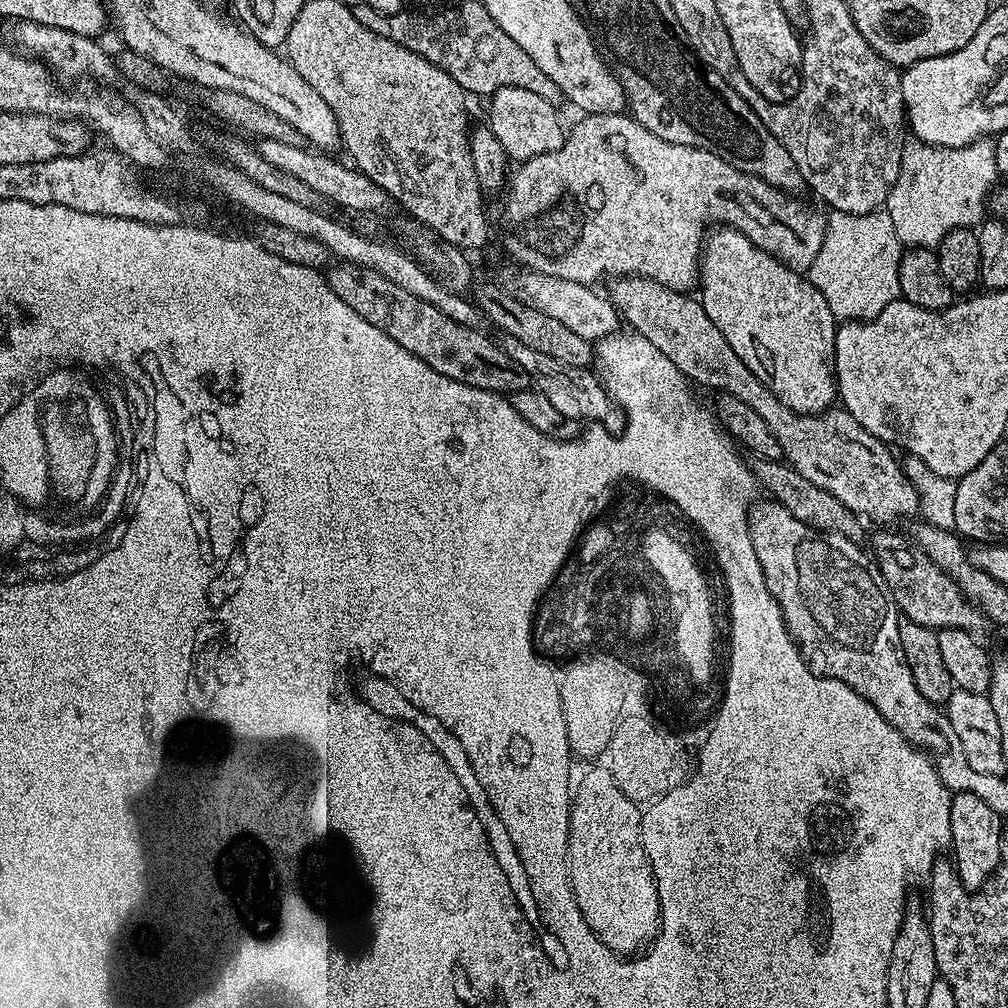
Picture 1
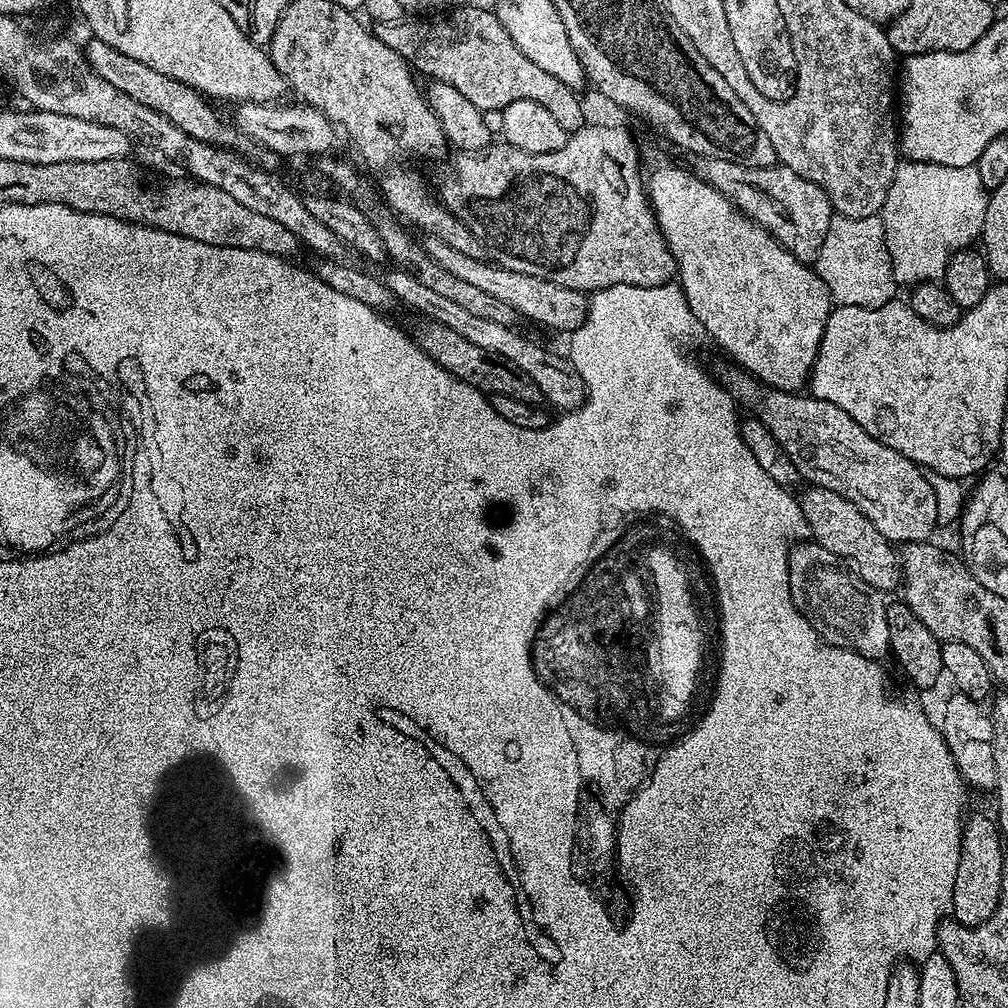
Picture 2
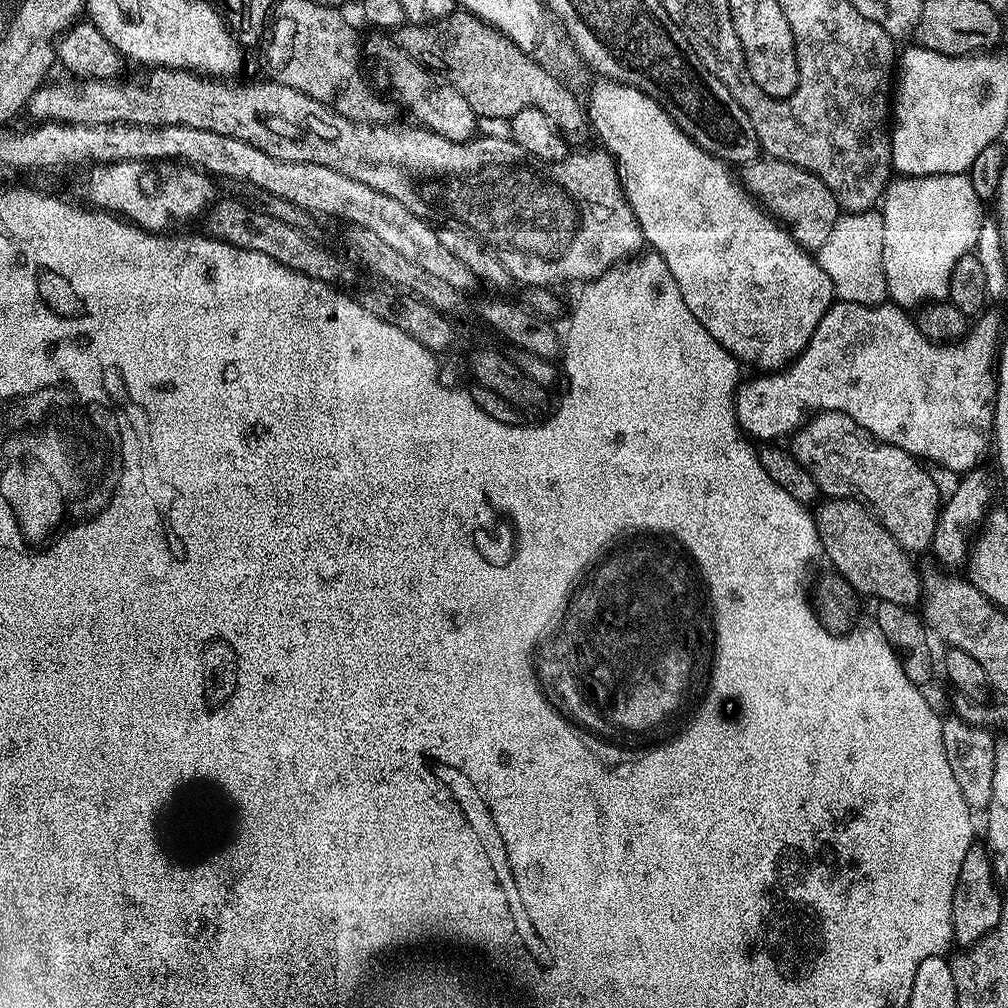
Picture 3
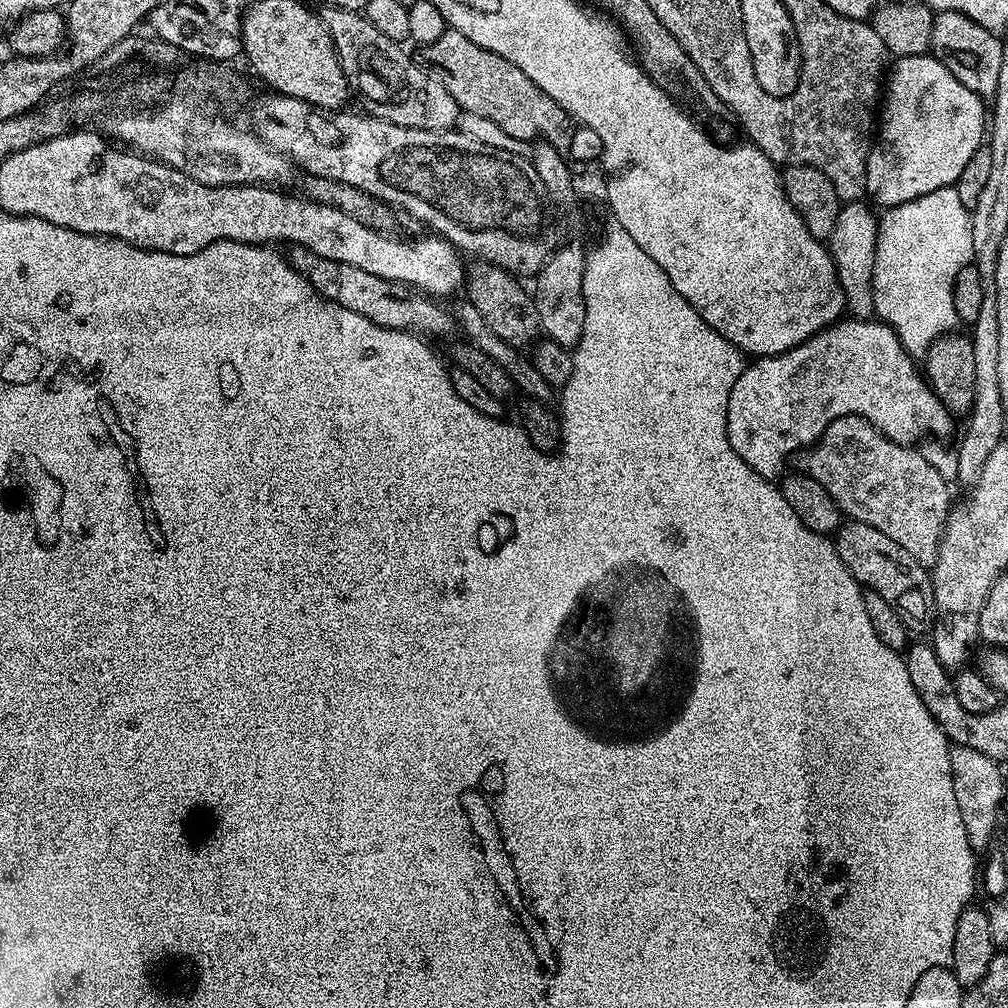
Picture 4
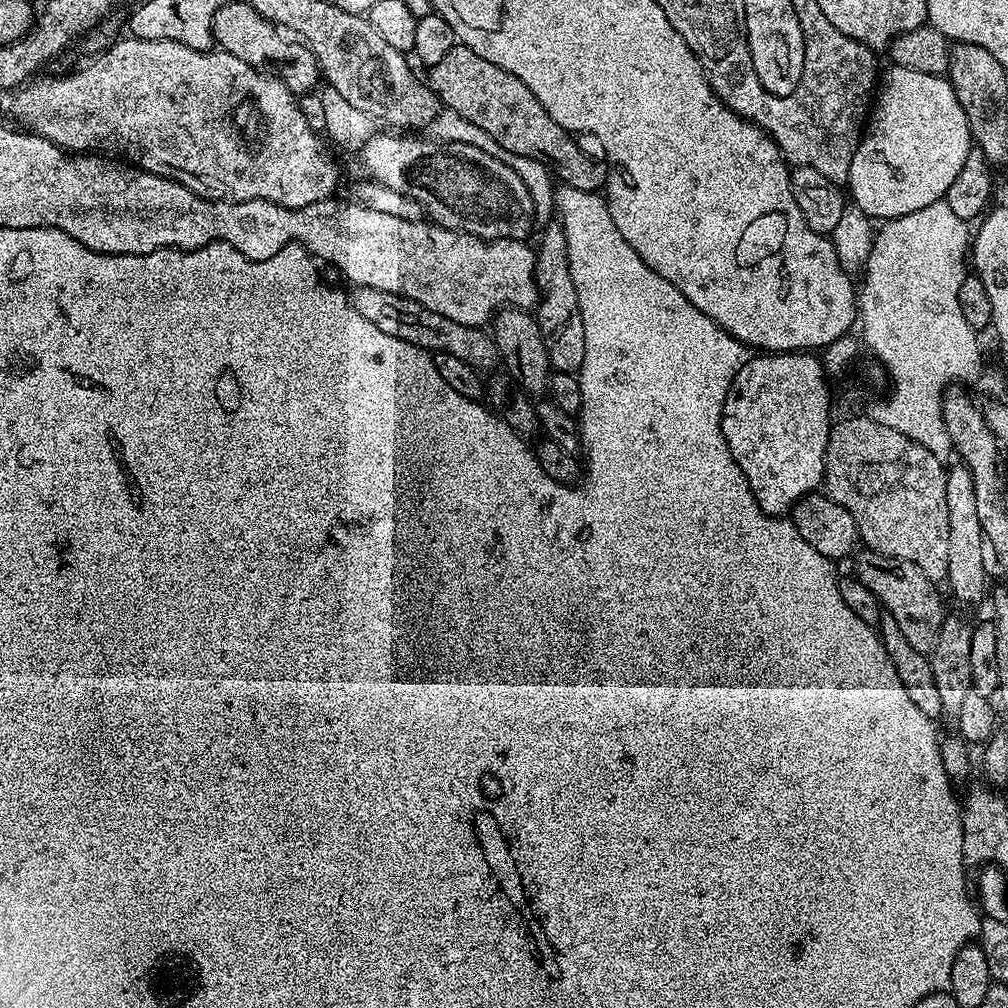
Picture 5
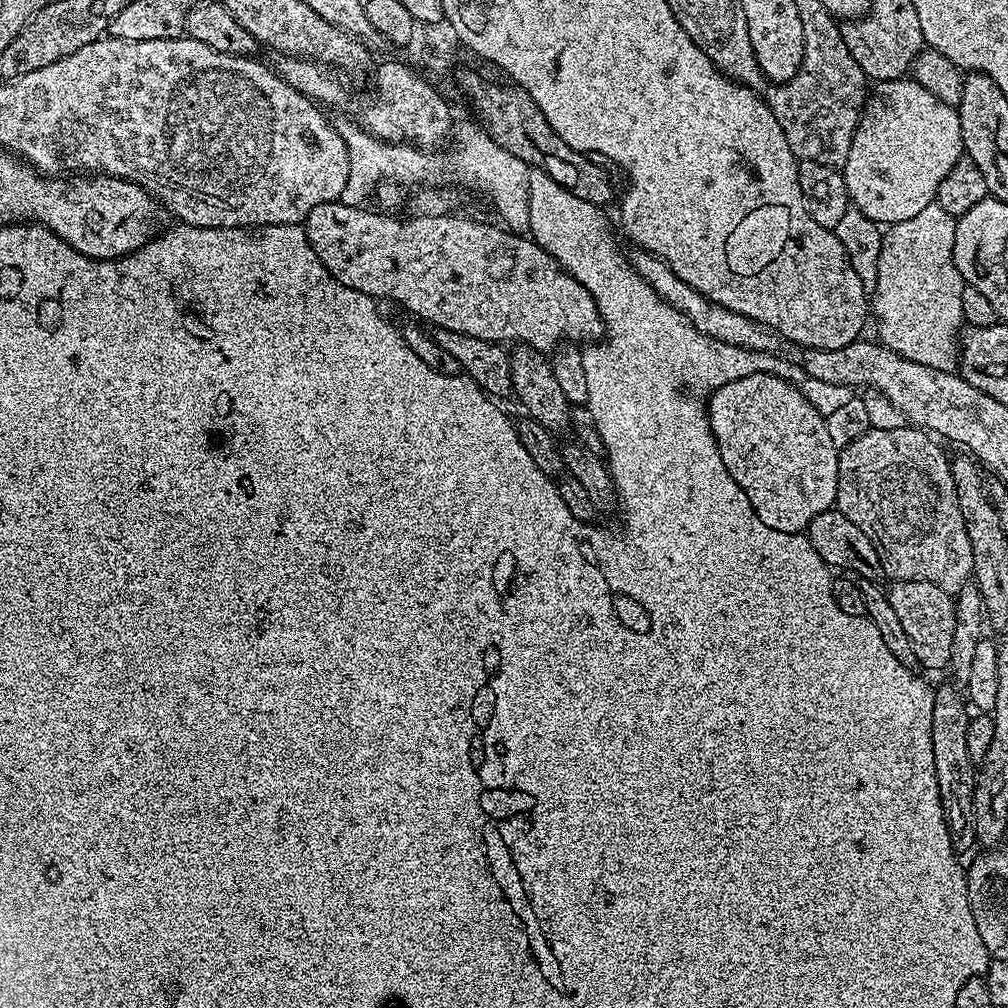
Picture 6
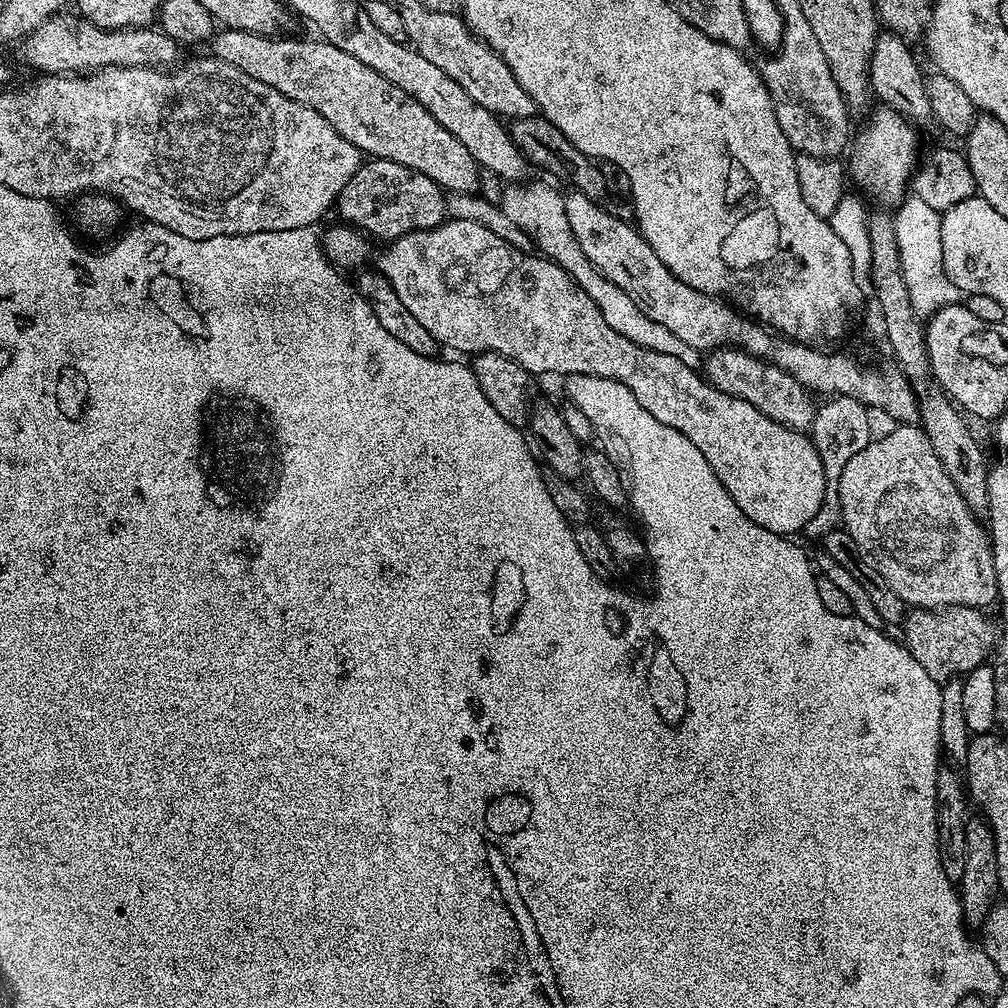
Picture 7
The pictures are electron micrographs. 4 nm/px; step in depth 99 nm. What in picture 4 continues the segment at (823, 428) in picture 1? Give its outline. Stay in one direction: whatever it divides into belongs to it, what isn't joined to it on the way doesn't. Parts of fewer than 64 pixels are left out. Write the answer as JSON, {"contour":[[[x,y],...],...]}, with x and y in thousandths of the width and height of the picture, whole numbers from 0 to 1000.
{"contour":[[[836,413],[819,423],[801,452],[801,471],[807,472],[827,494],[838,513],[875,526],[879,534],[891,538],[911,559],[928,560],[942,507],[942,480],[915,454],[912,446],[888,440],[853,413]]]}

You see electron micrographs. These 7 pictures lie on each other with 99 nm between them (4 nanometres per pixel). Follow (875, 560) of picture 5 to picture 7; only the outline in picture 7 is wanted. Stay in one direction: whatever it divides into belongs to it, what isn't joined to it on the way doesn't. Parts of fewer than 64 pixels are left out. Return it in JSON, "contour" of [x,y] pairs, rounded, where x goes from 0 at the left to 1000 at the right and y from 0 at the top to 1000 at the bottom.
{"contour":[[[949,599],[944,603],[905,603],[895,616],[895,638],[903,645],[903,649],[907,649],[907,657],[911,657],[911,661],[915,661],[915,665],[919,665],[923,673],[936,677],[955,672],[981,654],[990,634],[990,623],[987,623],[976,610],[971,603],[955,603]]]}

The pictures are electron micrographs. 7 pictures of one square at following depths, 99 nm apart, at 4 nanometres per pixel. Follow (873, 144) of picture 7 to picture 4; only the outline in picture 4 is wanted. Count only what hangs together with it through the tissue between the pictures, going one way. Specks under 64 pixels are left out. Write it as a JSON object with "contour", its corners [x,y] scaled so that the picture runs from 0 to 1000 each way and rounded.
{"contour":[[[918,54],[894,56],[888,63],[875,99],[871,149],[862,151],[859,163],[860,193],[877,202],[878,207],[932,187],[945,186],[954,165],[966,157],[978,139],[977,100],[950,81],[934,60]]]}

